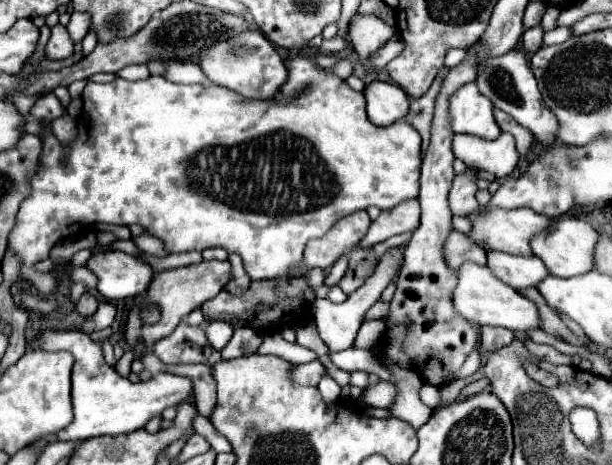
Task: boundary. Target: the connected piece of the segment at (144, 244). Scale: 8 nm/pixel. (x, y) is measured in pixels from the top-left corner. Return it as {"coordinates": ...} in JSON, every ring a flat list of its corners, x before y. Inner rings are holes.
{"coordinates":[[141,233,141,235,133,237,133,241,135,241,137,249,143,251,143,253,153,253,153,255,159,255,159,257,167,255,165,249,163,249,163,243,157,237,149,235,149,233]]}

